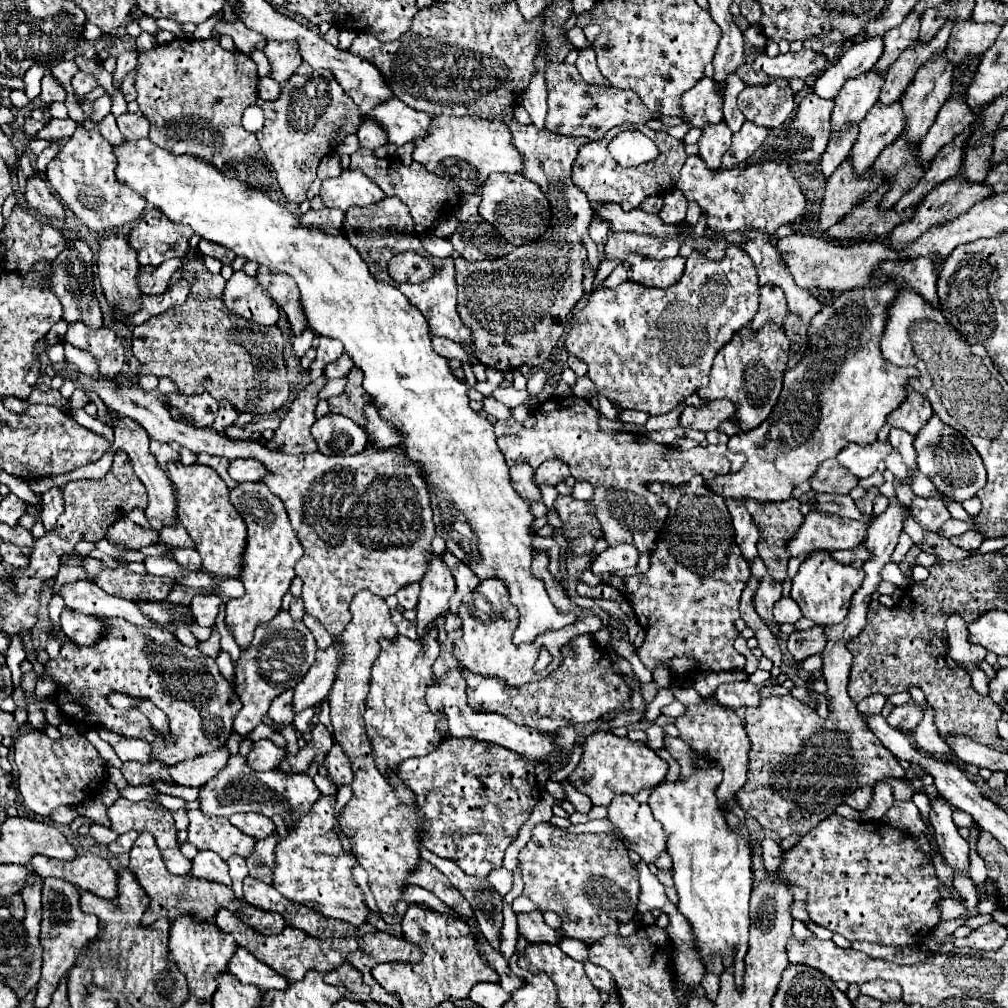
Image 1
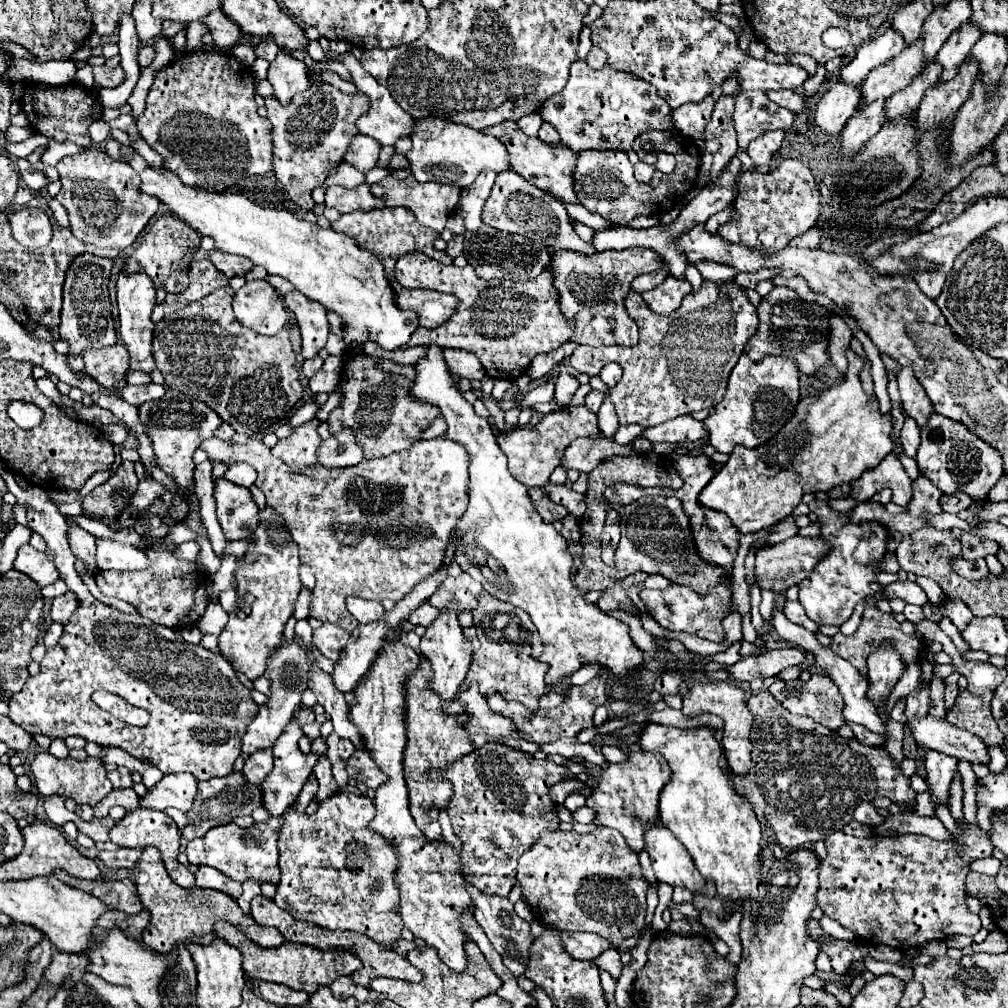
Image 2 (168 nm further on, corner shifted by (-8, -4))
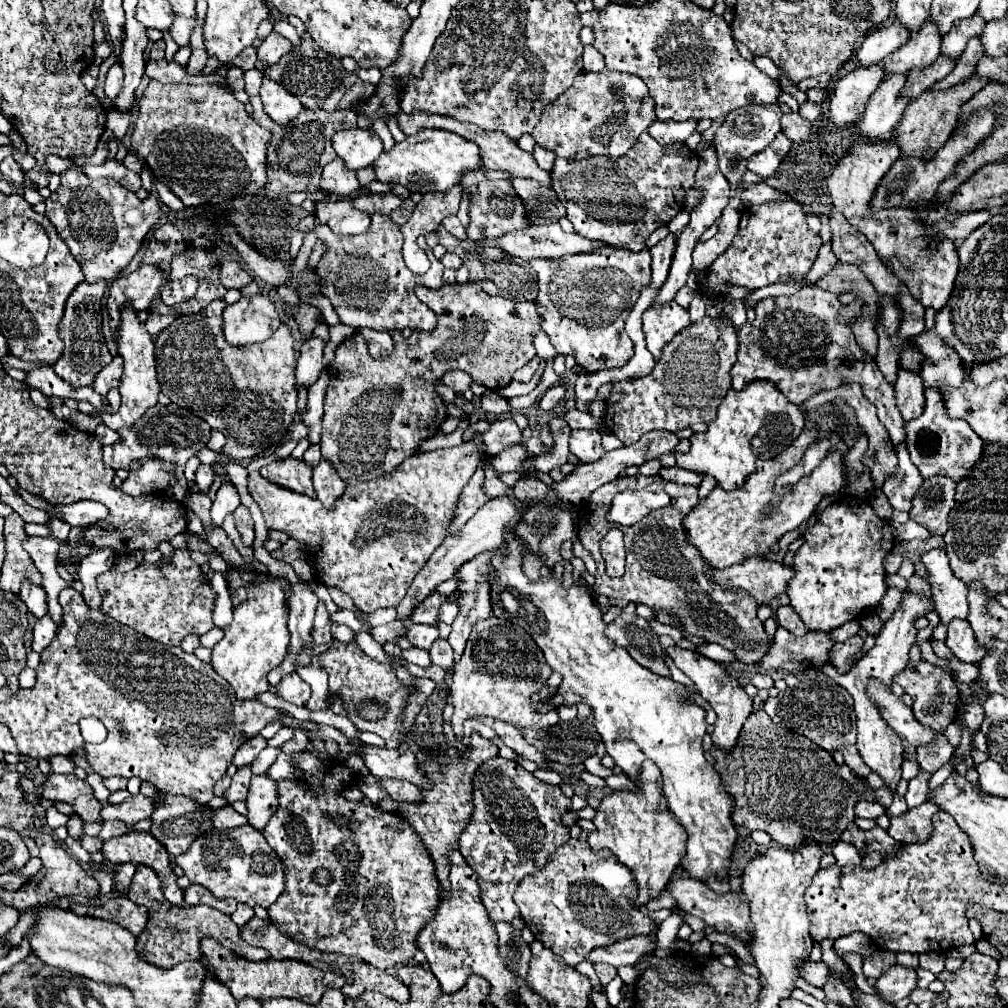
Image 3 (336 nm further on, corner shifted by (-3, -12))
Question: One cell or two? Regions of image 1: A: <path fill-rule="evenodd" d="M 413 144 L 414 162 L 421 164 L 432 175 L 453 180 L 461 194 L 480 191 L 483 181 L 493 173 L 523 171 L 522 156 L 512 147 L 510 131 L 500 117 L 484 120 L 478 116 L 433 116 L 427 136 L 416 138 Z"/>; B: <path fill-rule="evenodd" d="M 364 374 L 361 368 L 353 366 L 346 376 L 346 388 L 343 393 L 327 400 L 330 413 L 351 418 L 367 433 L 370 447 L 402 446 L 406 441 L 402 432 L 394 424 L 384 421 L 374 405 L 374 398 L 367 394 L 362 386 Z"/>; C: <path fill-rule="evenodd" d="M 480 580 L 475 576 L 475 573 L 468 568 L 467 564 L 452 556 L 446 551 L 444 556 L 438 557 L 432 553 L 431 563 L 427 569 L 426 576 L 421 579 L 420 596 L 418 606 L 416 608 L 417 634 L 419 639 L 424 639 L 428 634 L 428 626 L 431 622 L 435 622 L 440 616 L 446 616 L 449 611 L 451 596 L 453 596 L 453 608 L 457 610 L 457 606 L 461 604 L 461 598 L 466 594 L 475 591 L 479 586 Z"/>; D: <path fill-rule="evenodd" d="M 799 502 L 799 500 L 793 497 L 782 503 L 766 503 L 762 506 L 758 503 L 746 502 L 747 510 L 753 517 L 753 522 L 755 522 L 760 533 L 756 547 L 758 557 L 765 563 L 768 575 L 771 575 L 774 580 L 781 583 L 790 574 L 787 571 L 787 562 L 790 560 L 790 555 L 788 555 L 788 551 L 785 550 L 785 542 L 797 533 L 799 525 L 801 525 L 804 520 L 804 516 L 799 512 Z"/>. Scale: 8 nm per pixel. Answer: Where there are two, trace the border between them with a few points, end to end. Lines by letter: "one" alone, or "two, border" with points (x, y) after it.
A: one
B: two, border (372, 404), (369, 403), (363, 410), (366, 418), (366, 429), (373, 439), (374, 446)
C: two, border (442, 558), (455, 583), (454, 595)
D: one

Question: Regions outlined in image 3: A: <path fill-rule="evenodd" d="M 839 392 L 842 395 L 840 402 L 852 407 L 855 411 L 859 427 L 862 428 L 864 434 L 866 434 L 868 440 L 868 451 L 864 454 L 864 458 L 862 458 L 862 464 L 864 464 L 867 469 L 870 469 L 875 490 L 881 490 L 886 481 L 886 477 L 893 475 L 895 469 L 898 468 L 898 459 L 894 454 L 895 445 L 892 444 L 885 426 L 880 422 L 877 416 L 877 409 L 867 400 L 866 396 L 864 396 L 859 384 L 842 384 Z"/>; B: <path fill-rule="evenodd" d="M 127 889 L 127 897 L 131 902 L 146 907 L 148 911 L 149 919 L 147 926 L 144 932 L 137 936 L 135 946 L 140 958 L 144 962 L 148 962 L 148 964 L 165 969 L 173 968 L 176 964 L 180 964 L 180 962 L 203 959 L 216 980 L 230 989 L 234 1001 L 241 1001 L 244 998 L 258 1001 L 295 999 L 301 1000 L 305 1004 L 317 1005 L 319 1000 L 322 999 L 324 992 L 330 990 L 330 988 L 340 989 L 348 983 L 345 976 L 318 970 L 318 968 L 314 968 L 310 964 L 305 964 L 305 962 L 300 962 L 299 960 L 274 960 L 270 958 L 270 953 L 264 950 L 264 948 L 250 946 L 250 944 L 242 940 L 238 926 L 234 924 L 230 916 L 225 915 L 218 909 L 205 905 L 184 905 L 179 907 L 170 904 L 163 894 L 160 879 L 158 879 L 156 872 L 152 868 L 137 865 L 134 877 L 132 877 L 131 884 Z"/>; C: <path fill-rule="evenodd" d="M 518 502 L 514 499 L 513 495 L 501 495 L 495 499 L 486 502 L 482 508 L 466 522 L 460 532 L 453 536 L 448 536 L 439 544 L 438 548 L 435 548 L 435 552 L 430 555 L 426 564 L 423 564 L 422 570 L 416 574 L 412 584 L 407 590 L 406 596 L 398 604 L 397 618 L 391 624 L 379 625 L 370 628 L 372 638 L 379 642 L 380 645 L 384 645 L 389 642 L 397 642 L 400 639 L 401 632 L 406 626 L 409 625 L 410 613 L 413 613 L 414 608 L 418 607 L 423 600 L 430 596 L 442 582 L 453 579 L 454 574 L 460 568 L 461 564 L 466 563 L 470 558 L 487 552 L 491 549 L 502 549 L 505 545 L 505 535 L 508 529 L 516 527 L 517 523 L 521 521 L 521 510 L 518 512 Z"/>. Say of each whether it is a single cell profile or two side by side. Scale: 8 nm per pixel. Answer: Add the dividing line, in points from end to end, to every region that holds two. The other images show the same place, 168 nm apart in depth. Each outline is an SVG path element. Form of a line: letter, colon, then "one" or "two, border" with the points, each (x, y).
A: one
B: two, border (203, 958), (198, 946), (203, 937), (213, 937), (231, 951), (252, 961), (270, 958)
C: one

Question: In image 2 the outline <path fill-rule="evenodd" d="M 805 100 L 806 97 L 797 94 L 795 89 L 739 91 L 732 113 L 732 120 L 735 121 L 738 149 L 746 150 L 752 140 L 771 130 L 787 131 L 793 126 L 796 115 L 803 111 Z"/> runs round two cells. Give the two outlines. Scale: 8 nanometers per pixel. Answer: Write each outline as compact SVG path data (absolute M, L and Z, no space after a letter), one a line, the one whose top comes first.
M781 88L775 91L764 91L764 94L775 104L791 110L796 115L803 111L806 103L806 97L797 94L795 89Z
M739 91L732 113L738 149L746 150L752 140L771 130L787 131L795 119L796 114L769 100L764 91Z

